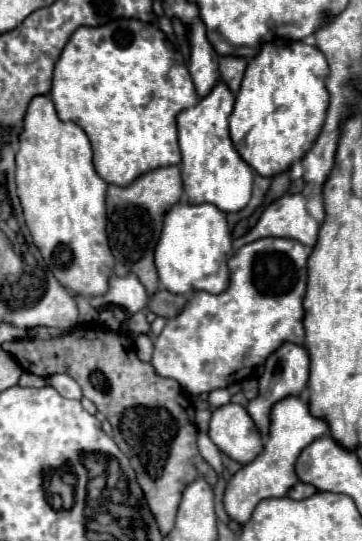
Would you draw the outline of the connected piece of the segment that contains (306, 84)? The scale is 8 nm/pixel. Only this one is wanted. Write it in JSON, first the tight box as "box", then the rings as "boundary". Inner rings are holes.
{"box":[229,41,329,177],"boundary":[[[301,41],[267,43],[263,45],[261,53],[249,61],[241,89],[235,97],[233,113],[229,117],[229,135],[241,159],[261,177],[285,173],[317,141],[325,121],[325,105],[329,105],[329,93],[325,93],[325,69],[329,67],[325,65],[321,51]]]}

